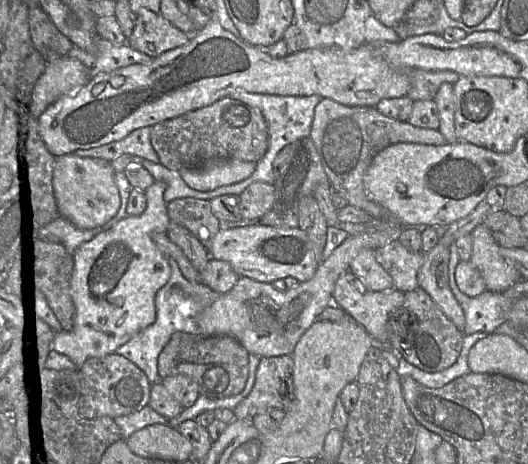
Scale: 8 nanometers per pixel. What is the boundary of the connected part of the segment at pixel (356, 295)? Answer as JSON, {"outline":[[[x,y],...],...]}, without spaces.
{"outline":[[[348,270],[337,279],[332,298],[332,304],[340,307],[348,317],[362,326],[377,346],[393,349],[388,341],[386,323],[388,314],[403,305],[405,293],[395,289],[386,292],[374,292]]]}

